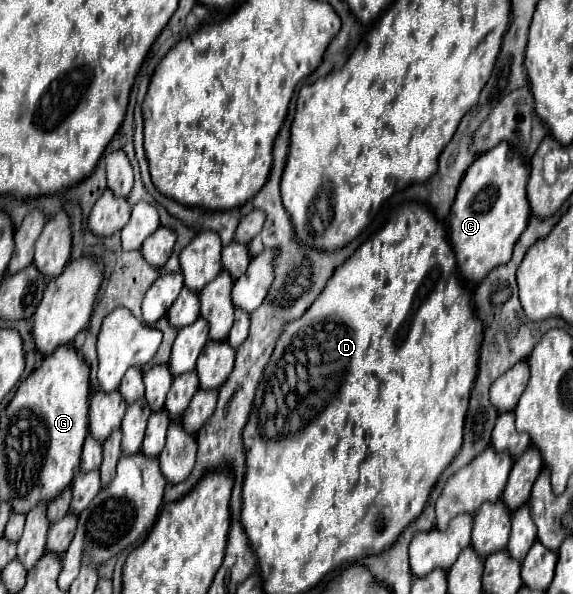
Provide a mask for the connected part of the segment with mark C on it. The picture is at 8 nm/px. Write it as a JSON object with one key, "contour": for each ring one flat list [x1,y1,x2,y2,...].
{"contour":[[500,142,494,150,480,154,470,170,466,170,450,210,450,242,458,268,466,280,482,282,490,270,508,264,512,248,526,230,530,218,526,200,528,176,530,170,522,152,508,142]]}

